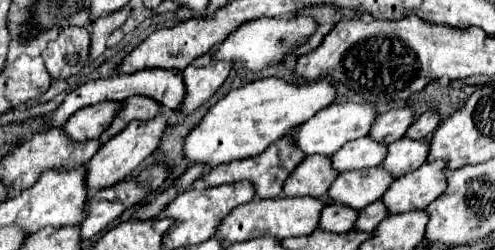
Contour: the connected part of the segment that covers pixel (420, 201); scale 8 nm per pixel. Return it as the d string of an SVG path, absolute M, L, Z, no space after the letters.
M425 162L415 172L397 178L381 200L387 204L389 214L423 210L445 192L445 186L447 176L443 172L443 162Z

